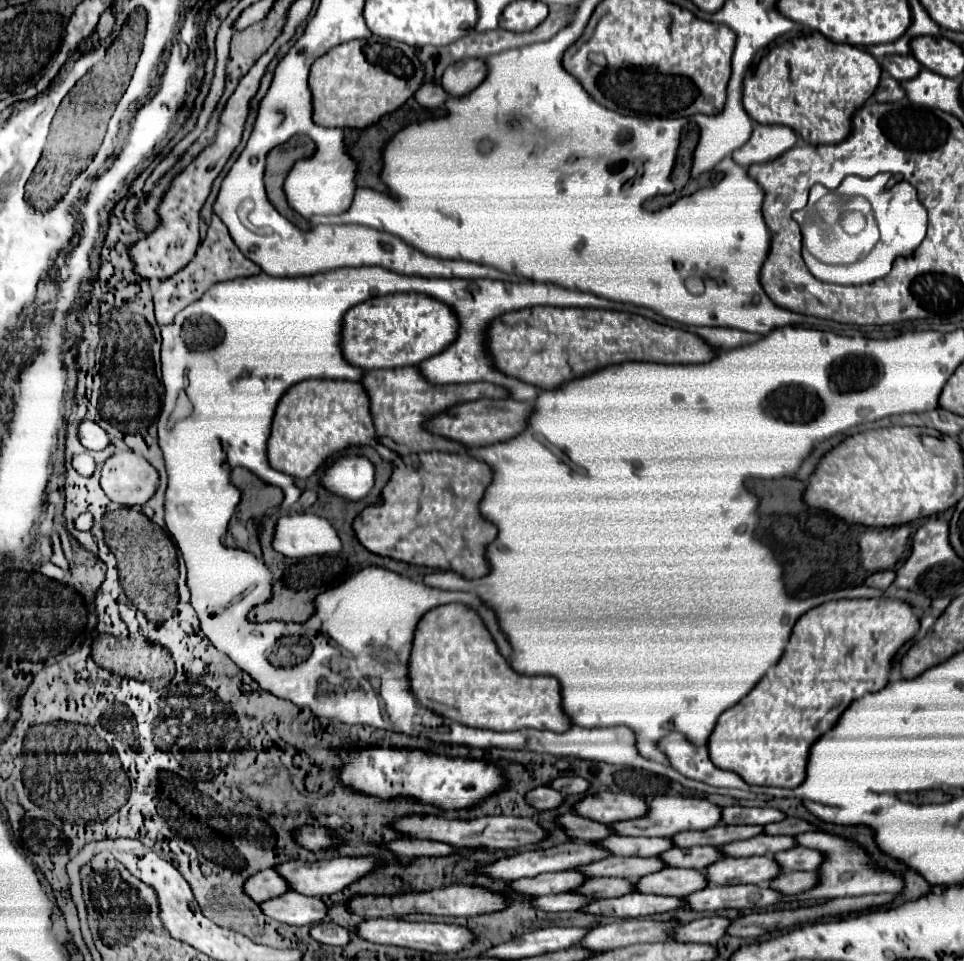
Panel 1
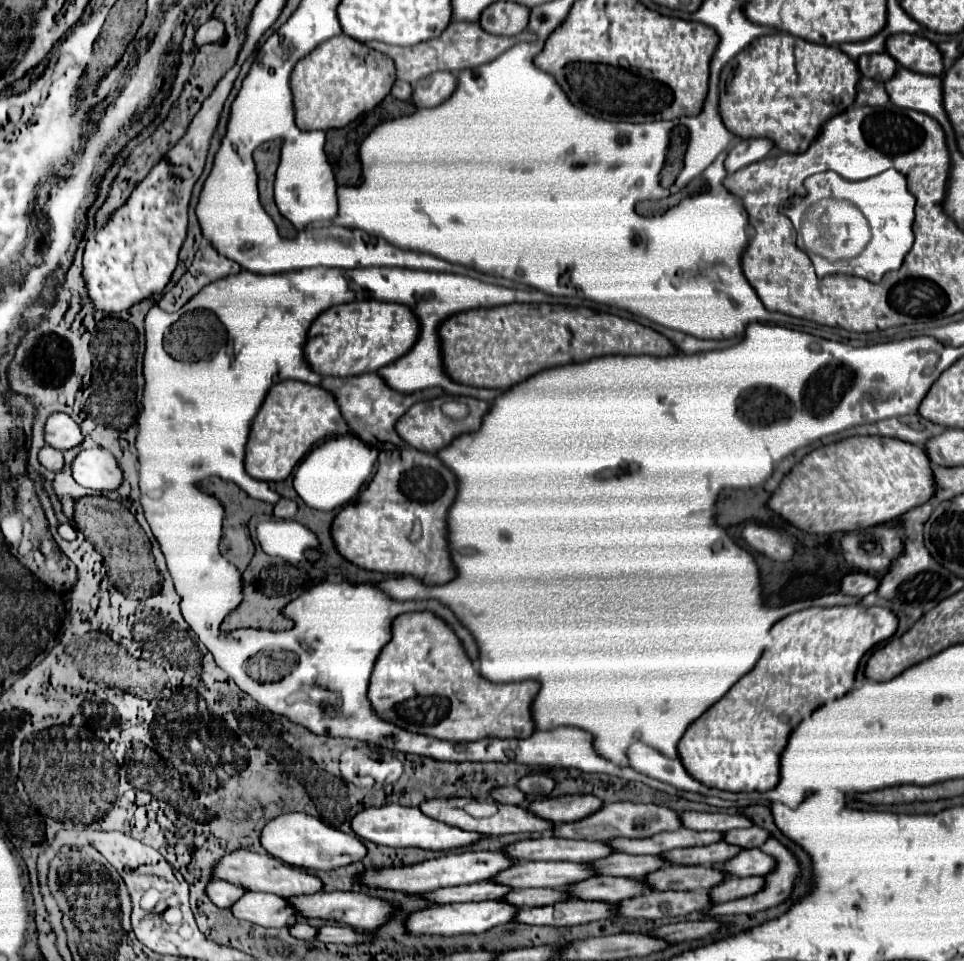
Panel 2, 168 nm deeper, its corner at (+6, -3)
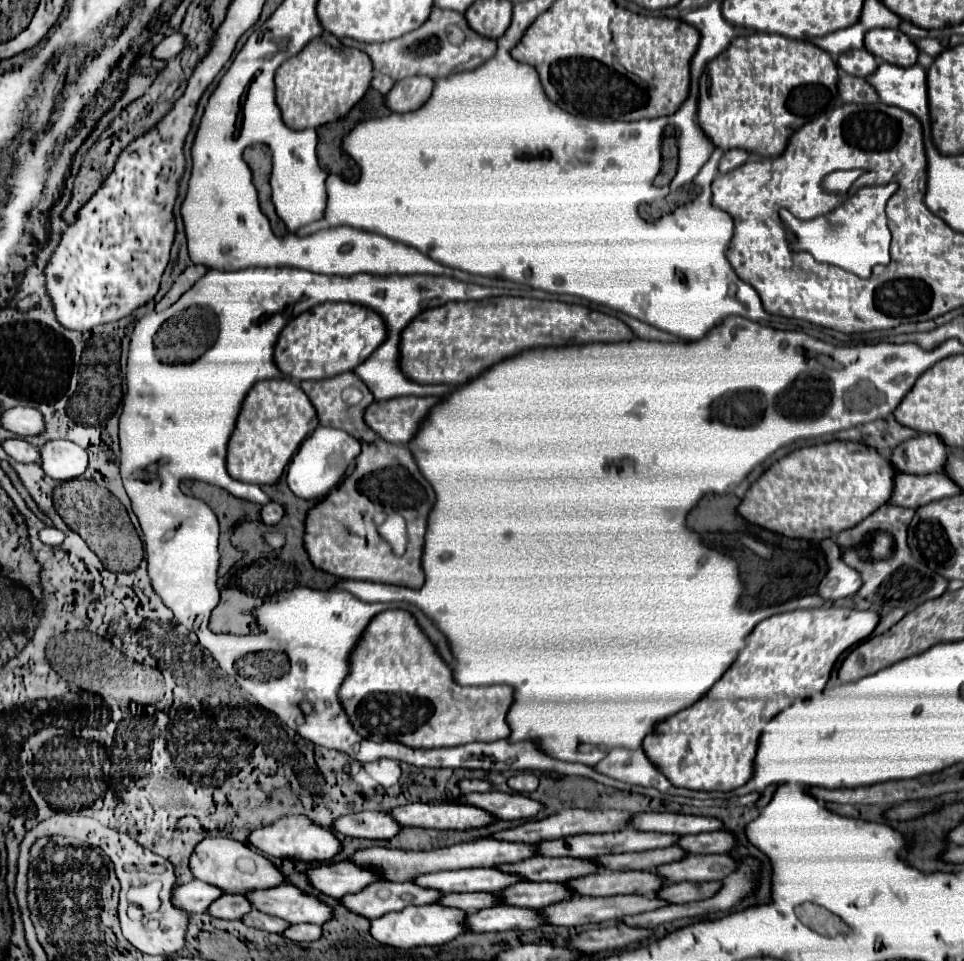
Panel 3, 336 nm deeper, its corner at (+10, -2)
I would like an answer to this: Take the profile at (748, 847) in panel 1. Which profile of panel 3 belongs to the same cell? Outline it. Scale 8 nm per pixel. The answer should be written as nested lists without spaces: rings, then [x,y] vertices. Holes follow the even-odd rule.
[[[674,844],[668,848],[660,848],[660,850],[646,850],[646,852],[636,852],[636,854],[612,854],[612,856],[596,858],[596,860],[602,860],[602,864],[606,864],[606,870],[646,870],[646,872],[652,872],[658,866],[678,862],[684,856],[688,856],[684,852],[684,848]]]

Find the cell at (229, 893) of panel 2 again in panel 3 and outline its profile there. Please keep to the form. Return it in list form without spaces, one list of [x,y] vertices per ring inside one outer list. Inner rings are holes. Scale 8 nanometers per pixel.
[[[192,880],[184,886],[178,886],[174,890],[174,904],[178,908],[186,908],[188,912],[206,912],[214,900],[222,896],[220,888],[214,888],[212,884],[206,884],[202,880]]]

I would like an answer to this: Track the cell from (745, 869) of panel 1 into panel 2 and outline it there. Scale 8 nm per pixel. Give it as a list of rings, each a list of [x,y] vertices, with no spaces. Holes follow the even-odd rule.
[[[666,865],[666,869],[658,869],[658,873],[650,873],[644,879],[652,891],[698,891],[718,885],[724,875],[712,867]]]

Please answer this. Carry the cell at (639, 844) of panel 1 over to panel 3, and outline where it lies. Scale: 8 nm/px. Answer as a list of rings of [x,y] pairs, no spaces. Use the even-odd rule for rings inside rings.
[[[482,838],[476,842],[462,842],[450,848],[430,850],[430,852],[404,852],[404,850],[392,850],[392,848],[366,848],[352,856],[354,862],[362,862],[366,866],[372,866],[374,870],[382,872],[382,876],[390,882],[406,882],[414,880],[414,876],[426,874],[426,872],[438,872],[438,870],[458,870],[458,868],[478,868],[478,866],[498,866],[498,864],[516,864],[522,860],[528,860],[538,854],[536,844],[528,842],[506,842],[506,840],[494,840],[494,838]]]

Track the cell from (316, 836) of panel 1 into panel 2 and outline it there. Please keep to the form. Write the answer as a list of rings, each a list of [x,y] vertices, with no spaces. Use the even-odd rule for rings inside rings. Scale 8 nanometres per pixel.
[[[282,813],[272,819],[260,835],[262,847],[280,861],[308,871],[330,871],[364,859],[366,847],[356,835],[346,835],[308,813]]]

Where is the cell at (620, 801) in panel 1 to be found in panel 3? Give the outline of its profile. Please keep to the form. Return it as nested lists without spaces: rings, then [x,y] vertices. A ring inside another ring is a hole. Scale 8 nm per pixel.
[[[484,792],[484,794],[466,794],[460,802],[474,804],[482,810],[488,810],[500,820],[528,820],[536,818],[544,806],[524,794],[504,794],[504,792]]]

